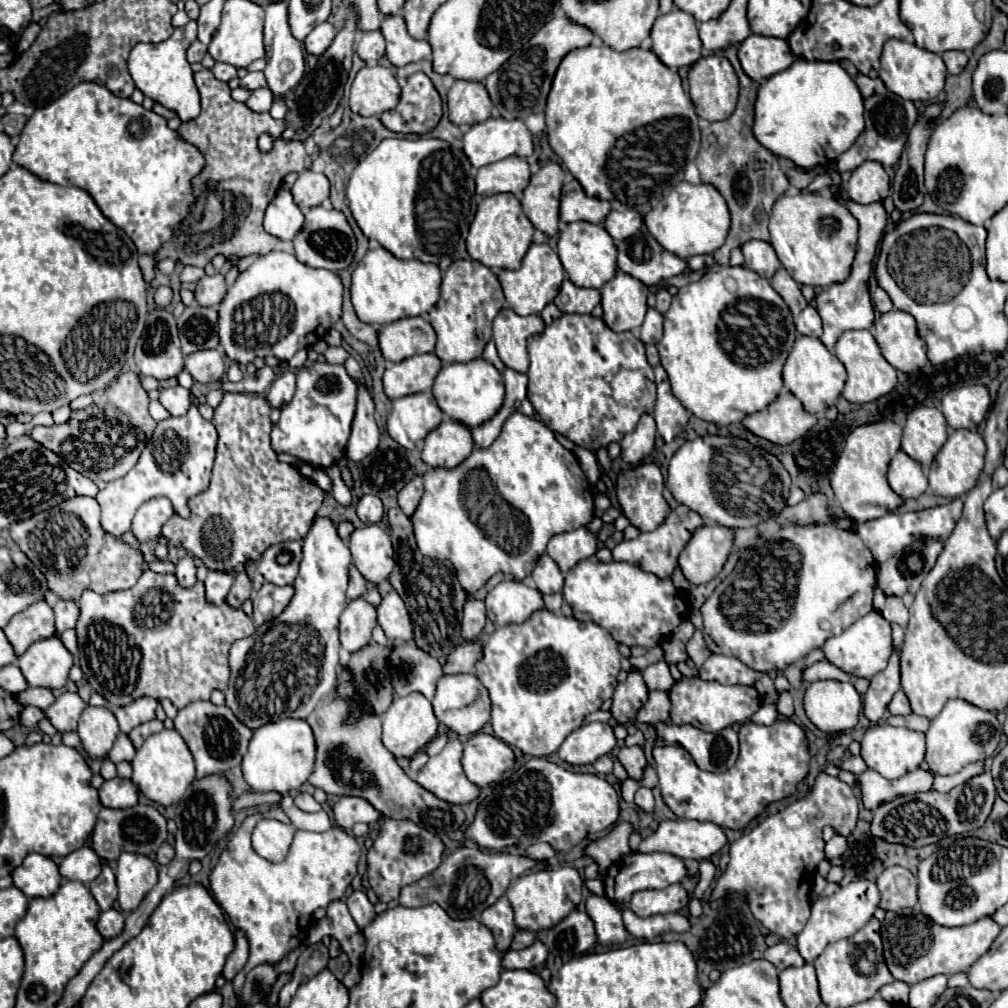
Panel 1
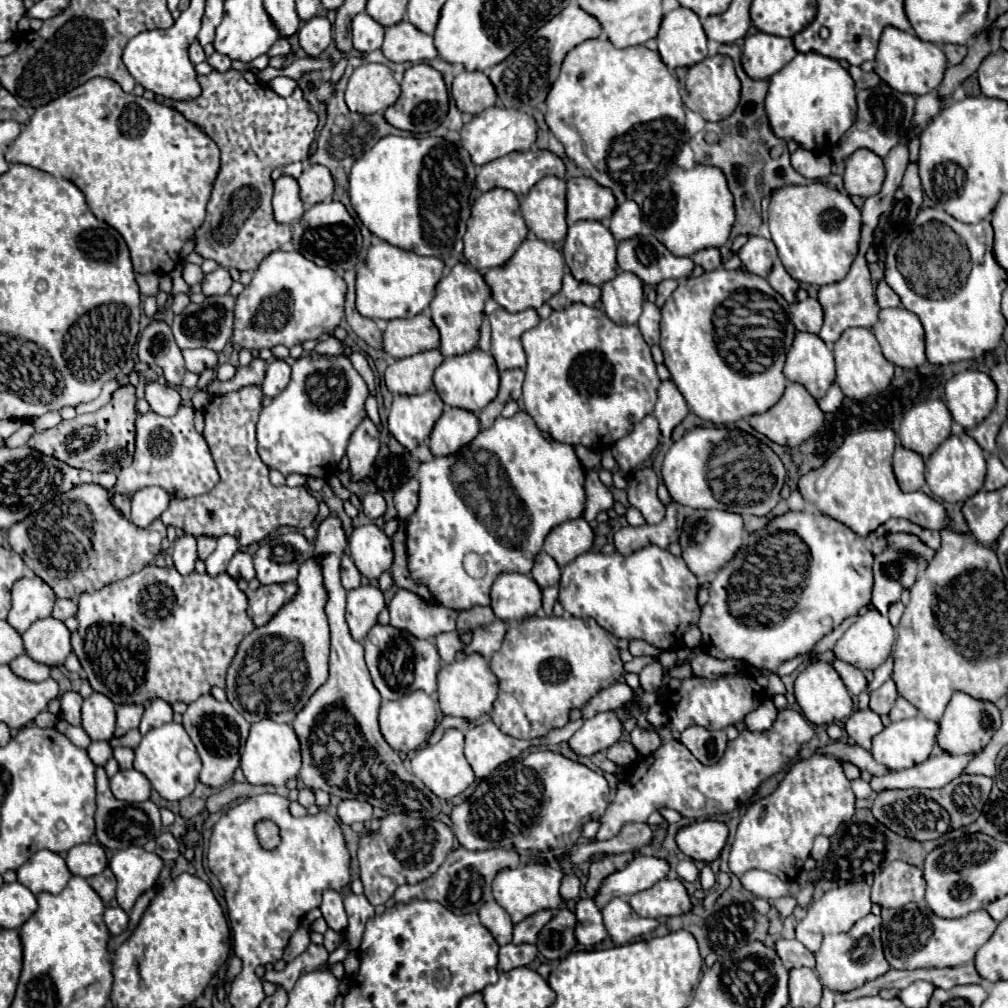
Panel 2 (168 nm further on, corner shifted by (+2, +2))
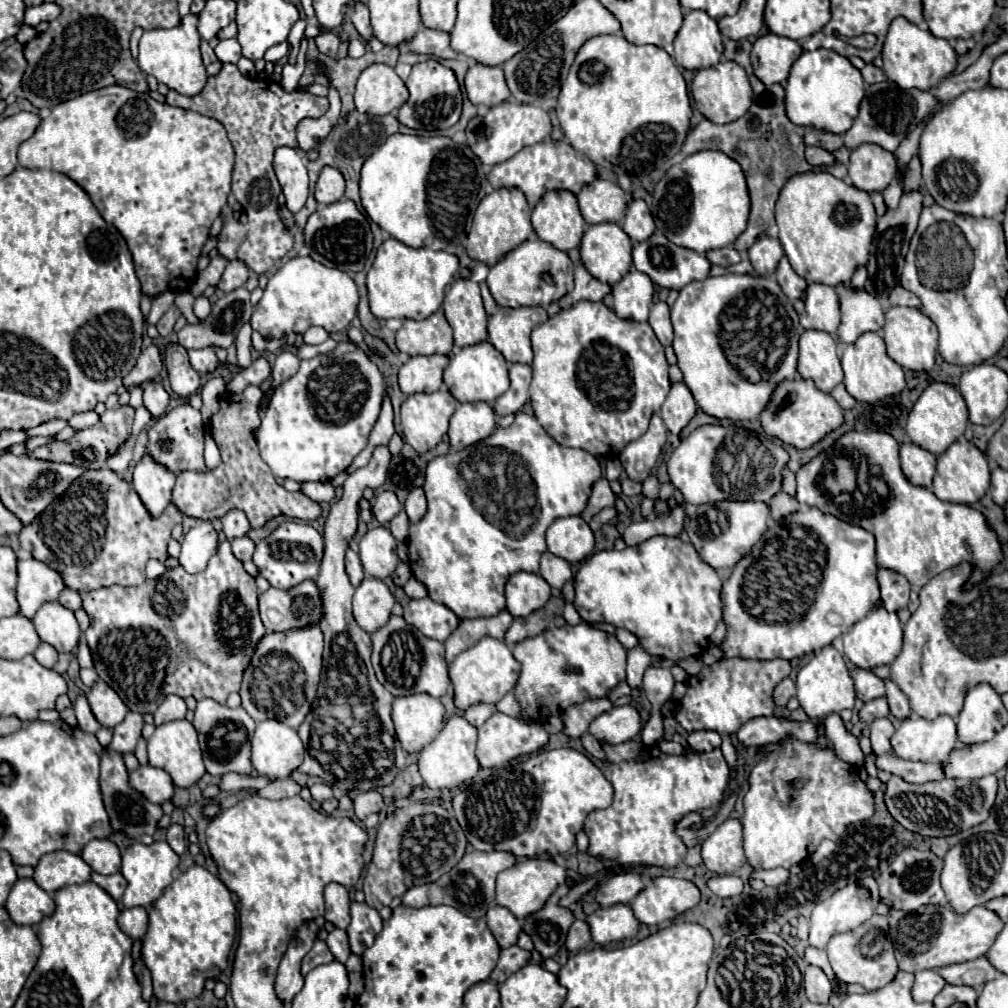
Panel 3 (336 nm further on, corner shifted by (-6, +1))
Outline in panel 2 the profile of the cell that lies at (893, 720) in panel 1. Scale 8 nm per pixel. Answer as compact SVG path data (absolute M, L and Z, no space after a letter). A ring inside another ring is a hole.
M898 696L896 702L894 702L894 706L892 706L892 710L890 710L890 720L896 722L896 720L912 718L912 716L918 716L918 714L920 712L916 712L916 708L908 700L904 700L902 696Z

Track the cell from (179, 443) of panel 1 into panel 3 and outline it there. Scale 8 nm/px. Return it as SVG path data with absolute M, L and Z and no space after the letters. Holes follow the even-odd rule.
M190 403L178 405L166 415L154 419L154 425L148 427L148 451L146 451L156 463L164 465L170 473L182 473L182 471L196 471L206 473L206 461L204 461L204 421L198 409L194 409Z

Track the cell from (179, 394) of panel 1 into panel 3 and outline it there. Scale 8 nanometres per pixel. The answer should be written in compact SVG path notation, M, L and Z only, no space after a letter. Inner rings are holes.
M148 381L144 387L144 407L152 413L152 417L160 417L166 413L170 403L170 395L158 381Z

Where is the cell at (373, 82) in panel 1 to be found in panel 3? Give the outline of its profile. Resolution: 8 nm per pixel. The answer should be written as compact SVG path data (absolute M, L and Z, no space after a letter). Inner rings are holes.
M388 65L366 67L356 83L354 103L360 113L388 115L404 105L408 89L396 71Z

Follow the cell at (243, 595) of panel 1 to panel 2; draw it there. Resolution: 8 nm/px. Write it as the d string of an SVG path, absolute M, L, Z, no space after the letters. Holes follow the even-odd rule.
M238 550L232 560L228 562L228 568L226 572L232 576L232 578L246 578L246 580L252 580L256 576L254 572L254 566L252 566L252 556L248 552L242 552Z

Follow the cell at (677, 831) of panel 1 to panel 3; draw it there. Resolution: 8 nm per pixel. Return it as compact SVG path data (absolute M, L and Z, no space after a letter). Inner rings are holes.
M726 819L702 841L702 861L718 875L734 873L746 863L742 849L742 825L738 819Z

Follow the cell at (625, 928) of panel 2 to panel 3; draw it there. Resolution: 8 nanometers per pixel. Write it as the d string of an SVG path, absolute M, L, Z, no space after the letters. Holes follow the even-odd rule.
M630 905L600 907L588 915L588 925L594 943L612 943L634 939L640 931L640 921L636 921Z

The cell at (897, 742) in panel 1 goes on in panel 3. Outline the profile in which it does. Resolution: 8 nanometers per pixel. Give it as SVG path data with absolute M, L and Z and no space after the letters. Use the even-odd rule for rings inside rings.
M912 715L902 721L890 743L898 759L942 763L958 743L956 721L948 715L940 715L934 721Z

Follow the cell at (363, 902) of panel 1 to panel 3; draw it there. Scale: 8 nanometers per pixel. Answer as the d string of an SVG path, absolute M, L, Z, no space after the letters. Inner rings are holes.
M358 901L350 905L350 915L352 915L352 923L346 929L350 939L350 951L360 955L368 947L372 947L376 935L382 929L382 917L374 907Z

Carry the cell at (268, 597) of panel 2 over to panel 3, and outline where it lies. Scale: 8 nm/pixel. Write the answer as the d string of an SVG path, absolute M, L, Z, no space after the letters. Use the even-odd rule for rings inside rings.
M302 581L288 591L270 587L260 595L260 619L266 631L286 631L318 623L320 615L322 603L314 581Z

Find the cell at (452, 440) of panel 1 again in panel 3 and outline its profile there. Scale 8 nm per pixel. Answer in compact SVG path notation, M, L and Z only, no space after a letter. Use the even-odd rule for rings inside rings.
M462 403L456 413L452 415L450 429L448 429L448 441L452 451L460 451L468 445L474 445L476 441L482 441L496 429L494 421L494 409L484 403Z

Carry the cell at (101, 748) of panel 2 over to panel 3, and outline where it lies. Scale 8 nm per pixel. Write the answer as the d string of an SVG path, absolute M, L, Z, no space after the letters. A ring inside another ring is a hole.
M128 713L126 719L122 721L122 725L118 725L114 729L114 737L108 745L108 749L120 753L120 755L126 755L126 753L132 753L138 739L140 739L140 731L142 731L142 725L144 725L144 719L140 713Z

